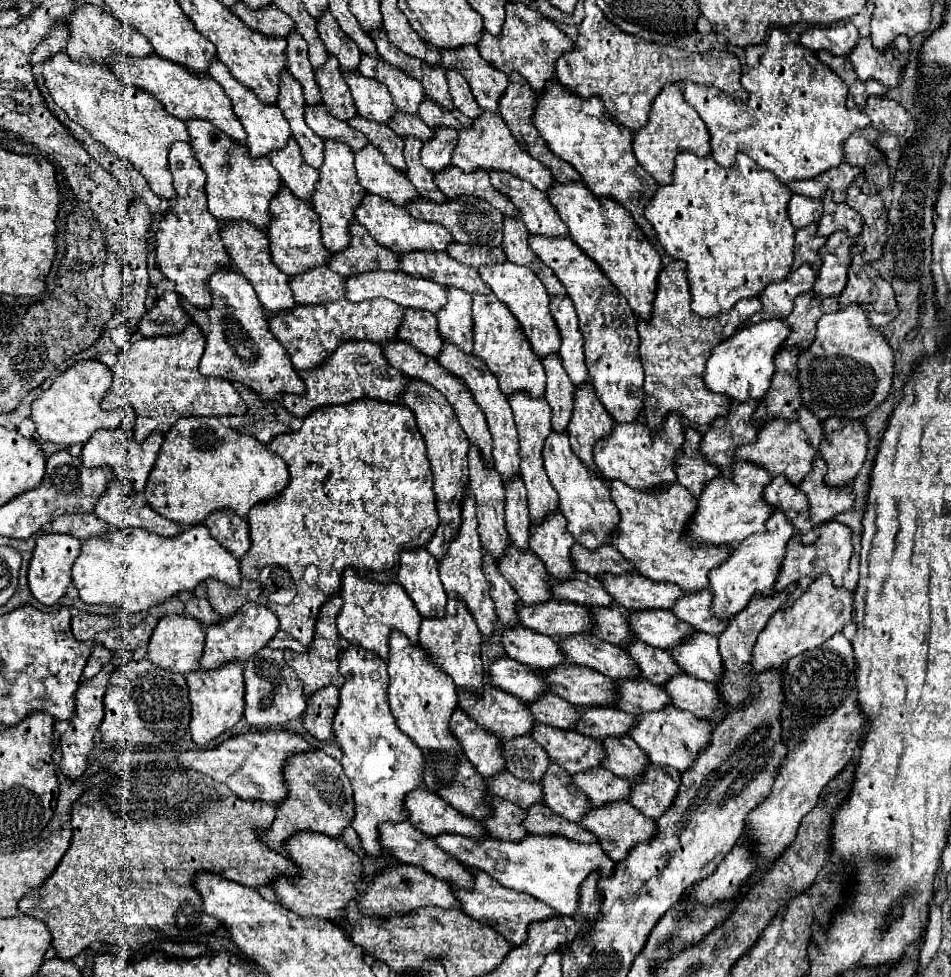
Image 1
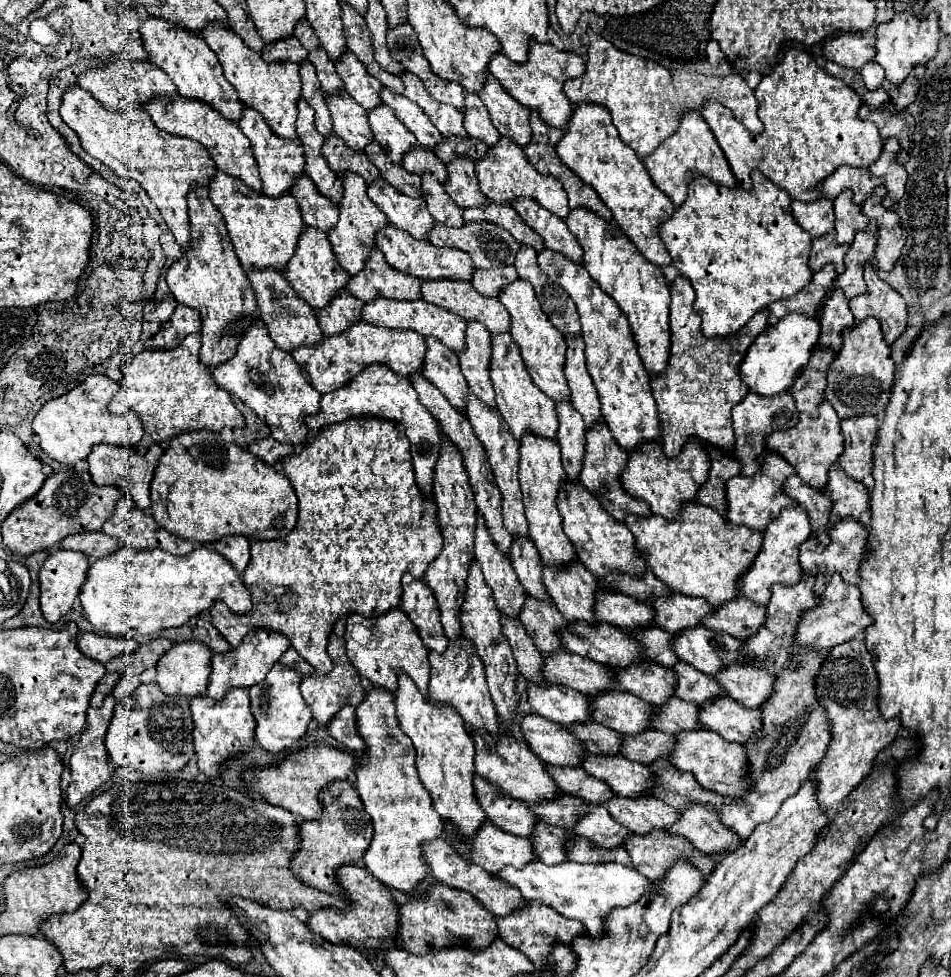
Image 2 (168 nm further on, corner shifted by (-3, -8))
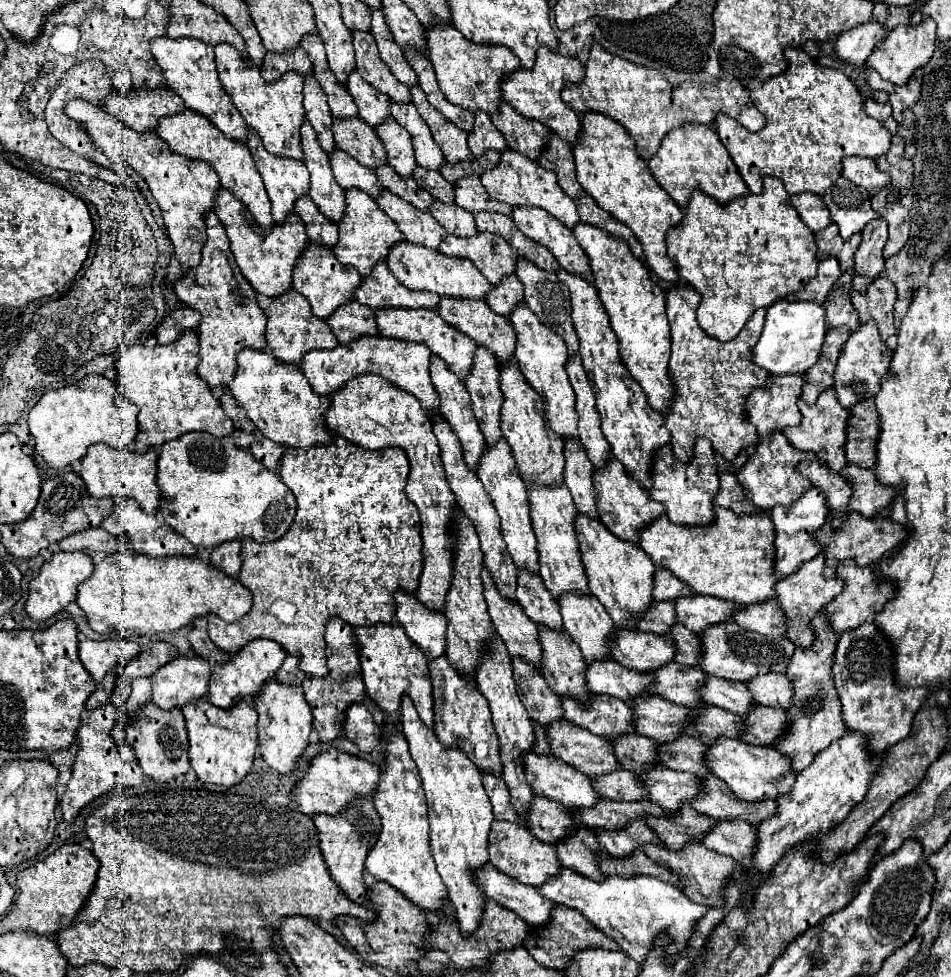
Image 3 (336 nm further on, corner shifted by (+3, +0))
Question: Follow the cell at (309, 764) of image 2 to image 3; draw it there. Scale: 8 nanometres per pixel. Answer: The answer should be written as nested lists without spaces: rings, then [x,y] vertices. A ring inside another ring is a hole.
[[[335,747],[327,751],[319,751],[311,761],[309,769],[305,771],[303,779],[295,785],[295,789],[289,793],[289,799],[301,807],[303,815],[317,815],[317,813],[327,813],[335,815],[343,811],[357,795],[371,799],[375,787],[379,781],[379,767],[367,763],[361,757],[343,753]]]

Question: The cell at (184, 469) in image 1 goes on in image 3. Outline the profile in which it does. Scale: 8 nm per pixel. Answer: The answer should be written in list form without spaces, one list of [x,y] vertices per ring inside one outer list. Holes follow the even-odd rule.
[[[189,433],[171,443],[163,443],[157,459],[157,485],[161,491],[159,513],[165,523],[195,547],[213,549],[231,539],[251,537],[257,543],[269,543],[285,535],[297,511],[293,493],[281,481],[279,473],[263,467],[247,449],[239,449],[227,439],[215,439],[207,433]]]

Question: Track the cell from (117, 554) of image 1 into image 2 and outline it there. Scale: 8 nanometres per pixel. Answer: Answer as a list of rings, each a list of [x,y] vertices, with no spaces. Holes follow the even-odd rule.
[[[205,547],[185,557],[167,555],[165,551],[117,549],[89,567],[79,599],[87,621],[111,637],[129,633],[153,635],[161,629],[181,627],[201,611],[207,611],[215,601],[223,601],[237,615],[249,613],[253,607],[241,575],[233,571],[227,559]]]

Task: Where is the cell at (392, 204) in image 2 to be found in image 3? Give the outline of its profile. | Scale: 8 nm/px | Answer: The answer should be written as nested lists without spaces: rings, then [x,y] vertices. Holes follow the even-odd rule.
[[[383,189],[383,195],[375,199],[377,205],[397,223],[399,231],[405,235],[407,241],[437,249],[439,243],[447,237],[447,231],[439,227],[439,223],[425,211],[411,207],[405,199],[399,199],[395,193]]]

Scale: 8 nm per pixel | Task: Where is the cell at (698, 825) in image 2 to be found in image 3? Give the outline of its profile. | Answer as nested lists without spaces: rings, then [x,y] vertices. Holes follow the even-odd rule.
[[[717,819],[715,825],[701,835],[701,845],[729,855],[737,863],[747,863],[755,847],[755,831],[745,819]]]

